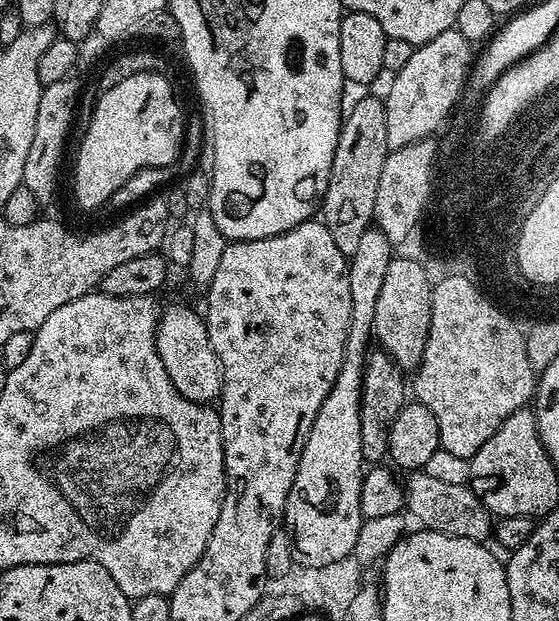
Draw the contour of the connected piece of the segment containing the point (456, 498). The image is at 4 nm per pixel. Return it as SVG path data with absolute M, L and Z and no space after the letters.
M423 472L409 473L403 479L402 485L407 513L412 518L416 517L421 527L437 530L450 536L469 538L475 542L484 542L487 534L489 537L493 533L494 516L485 508L471 486L446 484L443 480L438 480L435 476Z

